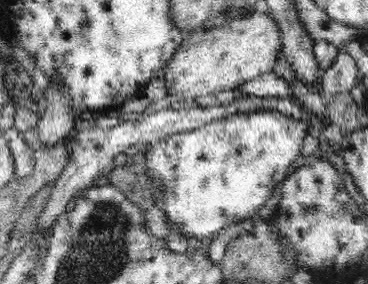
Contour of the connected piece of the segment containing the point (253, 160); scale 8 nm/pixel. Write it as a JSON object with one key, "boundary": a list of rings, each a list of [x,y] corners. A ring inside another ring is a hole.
{"boundary":[[[254,111],[254,113],[236,113],[228,115],[222,121],[212,121],[208,125],[176,133],[156,144],[146,144],[141,148],[147,155],[146,175],[160,182],[160,191],[156,191],[156,207],[166,213],[172,230],[186,231],[194,239],[214,239],[214,235],[238,221],[252,217],[260,205],[264,205],[272,189],[286,179],[288,167],[300,157],[300,149],[309,126],[294,117],[287,117],[280,111]]]}

